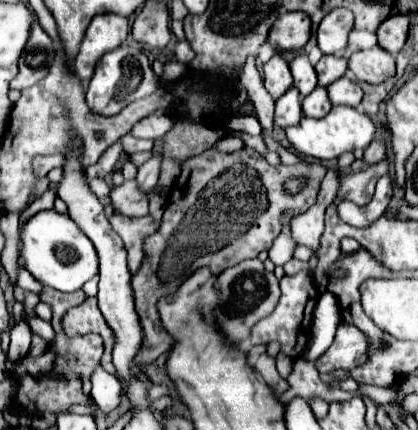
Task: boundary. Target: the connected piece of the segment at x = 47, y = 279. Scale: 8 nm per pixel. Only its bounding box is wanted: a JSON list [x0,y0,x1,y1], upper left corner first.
[20,210,98,292]

